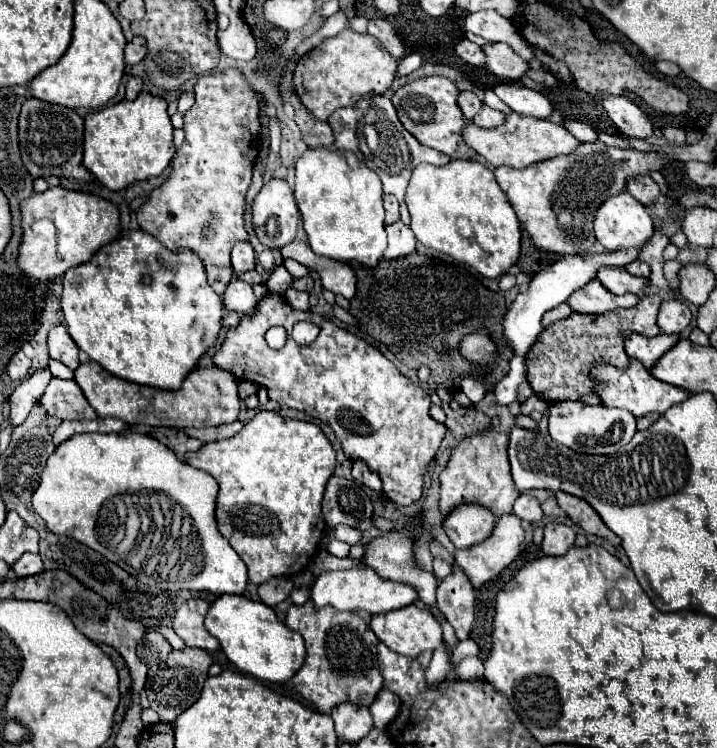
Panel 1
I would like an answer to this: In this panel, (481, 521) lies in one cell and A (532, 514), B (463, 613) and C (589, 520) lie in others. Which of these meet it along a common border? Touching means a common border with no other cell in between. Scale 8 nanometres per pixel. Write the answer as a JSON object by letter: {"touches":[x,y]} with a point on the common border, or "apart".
{"A":"apart","B":"apart","C":"apart"}

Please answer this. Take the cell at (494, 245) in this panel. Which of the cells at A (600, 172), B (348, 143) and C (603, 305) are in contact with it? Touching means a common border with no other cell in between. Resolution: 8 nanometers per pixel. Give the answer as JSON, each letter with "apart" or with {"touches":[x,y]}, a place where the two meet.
{"A":{"touches":[505,195]},"B":{"touches":[410,178]},"C":"apart"}

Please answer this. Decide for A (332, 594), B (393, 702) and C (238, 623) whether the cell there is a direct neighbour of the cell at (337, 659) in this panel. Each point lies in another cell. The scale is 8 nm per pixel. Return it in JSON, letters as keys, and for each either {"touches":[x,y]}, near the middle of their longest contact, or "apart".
{"A":{"touches":[337,609]},"B":{"touches":[375,697]},"C":{"touches":[304,645]}}

